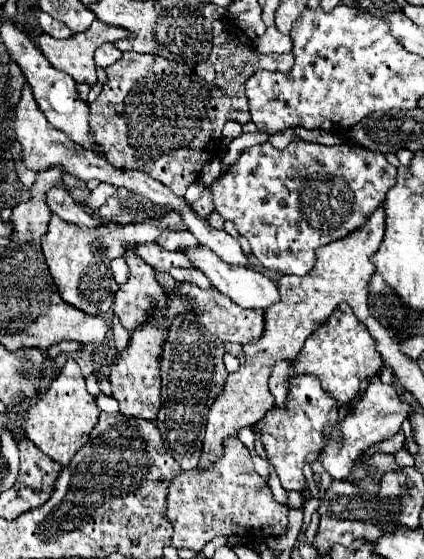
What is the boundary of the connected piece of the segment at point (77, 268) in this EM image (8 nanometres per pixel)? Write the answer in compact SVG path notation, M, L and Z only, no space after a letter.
M178 212L174 214L166 214L166 218L162 218L162 222L140 222L138 226L119 226L114 223L109 225L104 224L94 230L82 230L78 228L76 224L68 224L64 222L62 218L58 218L56 214L50 216L50 222L48 222L48 232L42 236L42 252L44 252L44 258L46 258L46 264L48 264L48 270L54 278L54 284L62 296L64 302L68 302L70 306L86 312L86 314L106 314L110 316L110 308L112 308L112 302L114 302L114 290L118 288L112 272L110 272L110 262L118 256L122 256L122 250L126 244L134 244L136 240L138 242L156 242L158 236L164 232L164 230L186 230L186 224L182 220L182 216Z

